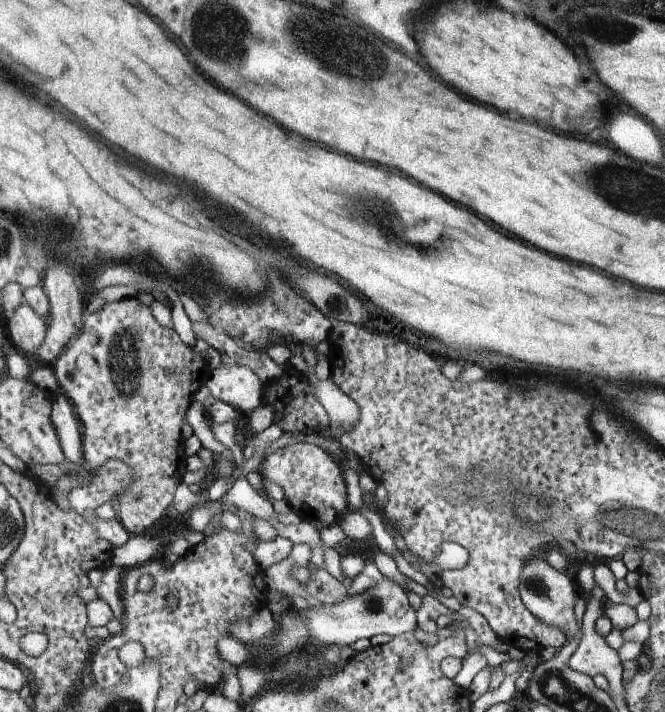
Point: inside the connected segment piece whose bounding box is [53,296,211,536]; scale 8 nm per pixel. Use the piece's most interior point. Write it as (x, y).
(131, 380)

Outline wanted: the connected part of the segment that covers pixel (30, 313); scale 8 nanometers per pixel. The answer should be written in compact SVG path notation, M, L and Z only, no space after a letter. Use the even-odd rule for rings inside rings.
M25 302L7 320L11 342L23 353L37 354L47 337L49 316L43 318Z

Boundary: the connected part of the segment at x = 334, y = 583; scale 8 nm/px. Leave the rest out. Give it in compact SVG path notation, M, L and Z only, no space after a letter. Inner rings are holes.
M310 566L311 578L305 582L307 594L323 605L343 602L349 595L349 585L333 578L325 567Z

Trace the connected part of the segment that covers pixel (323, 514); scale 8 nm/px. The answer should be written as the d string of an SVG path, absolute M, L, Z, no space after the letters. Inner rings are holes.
M297 442L279 449L279 452L267 454L260 470L264 477L283 489L285 499L303 521L331 526L341 522L343 516L352 511L349 505L349 482L344 480L341 464L317 444Z

